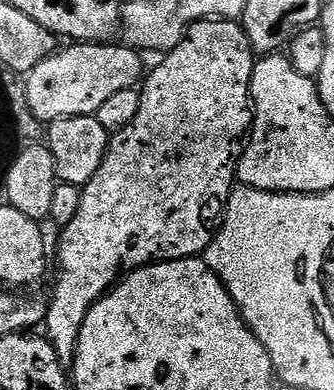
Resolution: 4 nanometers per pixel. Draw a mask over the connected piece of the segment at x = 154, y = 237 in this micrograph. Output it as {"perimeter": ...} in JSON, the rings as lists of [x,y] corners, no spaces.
{"perimeter":[[[201,19],[186,29],[186,34],[170,51],[165,52],[162,64],[154,72],[145,76],[140,87],[140,109],[131,123],[124,129],[113,132],[110,136],[110,147],[106,150],[100,169],[96,169],[96,177],[88,181],[82,188],[80,209],[76,217],[72,217],[69,225],[61,228],[62,240],[58,243],[58,280],[54,283],[54,296],[51,294],[46,309],[44,324],[45,338],[49,339],[52,349],[56,349],[56,357],[63,365],[74,362],[74,354],[78,348],[78,338],[84,317],[90,312],[90,307],[98,302],[111,287],[115,286],[127,273],[146,267],[150,263],[165,263],[167,259],[192,259],[201,256],[210,245],[212,231],[209,231],[210,218],[230,198],[232,188],[236,183],[238,161],[242,154],[244,140],[247,138],[252,122],[252,104],[250,101],[250,82],[256,62],[256,52],[248,41],[246,30],[241,22],[233,19]]]}

